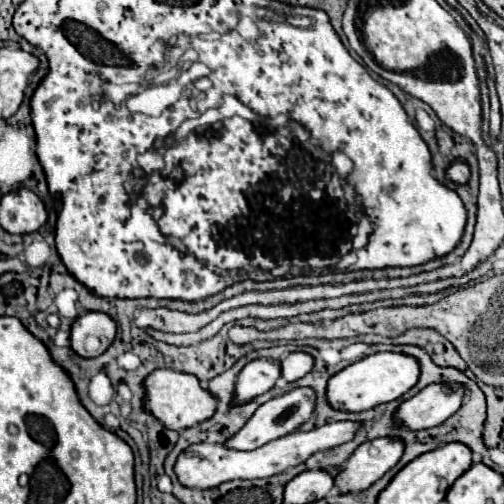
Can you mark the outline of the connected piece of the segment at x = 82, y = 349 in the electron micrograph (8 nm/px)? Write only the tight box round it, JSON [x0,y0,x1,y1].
[71,312,117,358]

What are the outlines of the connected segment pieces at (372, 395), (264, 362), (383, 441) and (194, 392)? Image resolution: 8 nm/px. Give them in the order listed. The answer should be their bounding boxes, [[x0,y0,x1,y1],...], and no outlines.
[[327,352,419,412],[235,358,279,404],[335,436,403,492],[145,368,217,430]]

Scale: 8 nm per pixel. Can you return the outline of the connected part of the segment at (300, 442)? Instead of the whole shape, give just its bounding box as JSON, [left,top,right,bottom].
[175,420,359,490]

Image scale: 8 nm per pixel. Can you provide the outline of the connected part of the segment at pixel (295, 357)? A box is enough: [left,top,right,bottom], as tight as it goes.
[281,352,315,382]

